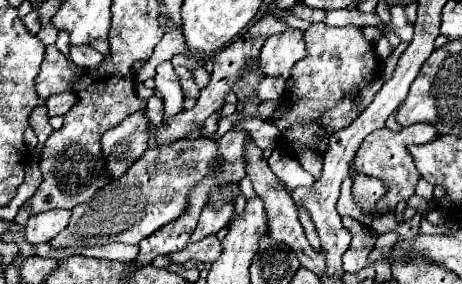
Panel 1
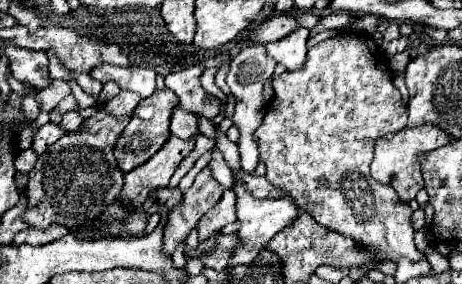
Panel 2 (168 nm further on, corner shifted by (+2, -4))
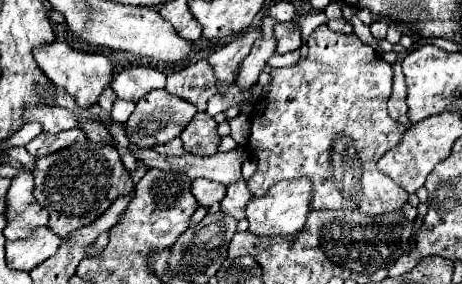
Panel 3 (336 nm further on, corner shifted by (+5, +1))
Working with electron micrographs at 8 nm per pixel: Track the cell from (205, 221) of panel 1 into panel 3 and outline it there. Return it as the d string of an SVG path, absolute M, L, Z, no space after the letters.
M241 179L239 183L227 185L227 195L221 201L221 211L235 217L235 219L243 219L245 205L249 199L251 199L251 191L247 189L247 183Z

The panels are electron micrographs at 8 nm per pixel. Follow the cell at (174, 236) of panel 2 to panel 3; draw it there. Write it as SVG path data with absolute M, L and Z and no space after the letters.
M195 179L191 181L191 193L201 207L211 207L225 197L225 185L213 183L209 179Z

